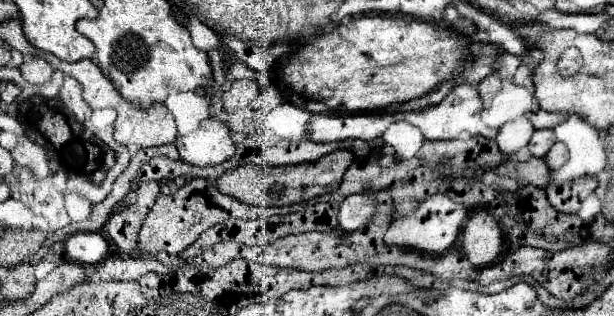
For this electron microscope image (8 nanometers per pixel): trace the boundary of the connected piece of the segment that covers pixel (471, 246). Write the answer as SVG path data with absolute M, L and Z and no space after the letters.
M474 209L462 229L462 249L476 267L496 261L502 247L498 221L486 209Z

